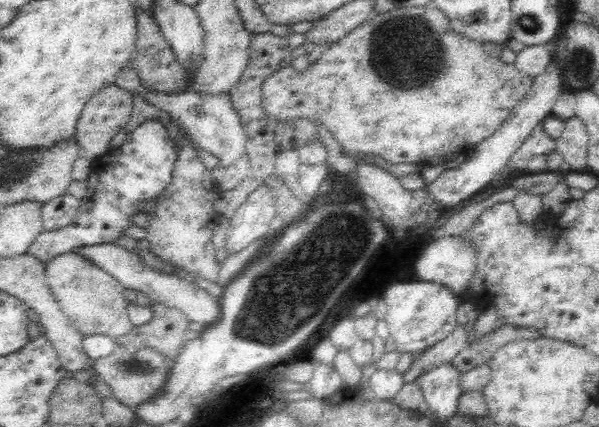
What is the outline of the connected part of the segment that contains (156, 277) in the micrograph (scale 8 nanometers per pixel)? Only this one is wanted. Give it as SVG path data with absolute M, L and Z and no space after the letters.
M106 243L94 246L73 247L70 253L81 254L91 260L95 266L113 276L124 288L131 288L149 296L153 302L166 304L170 309L179 310L189 322L197 322L205 327L213 325L220 318L219 299L211 296L204 287L200 288L194 281L163 274L153 270L135 252L130 252L117 244Z

